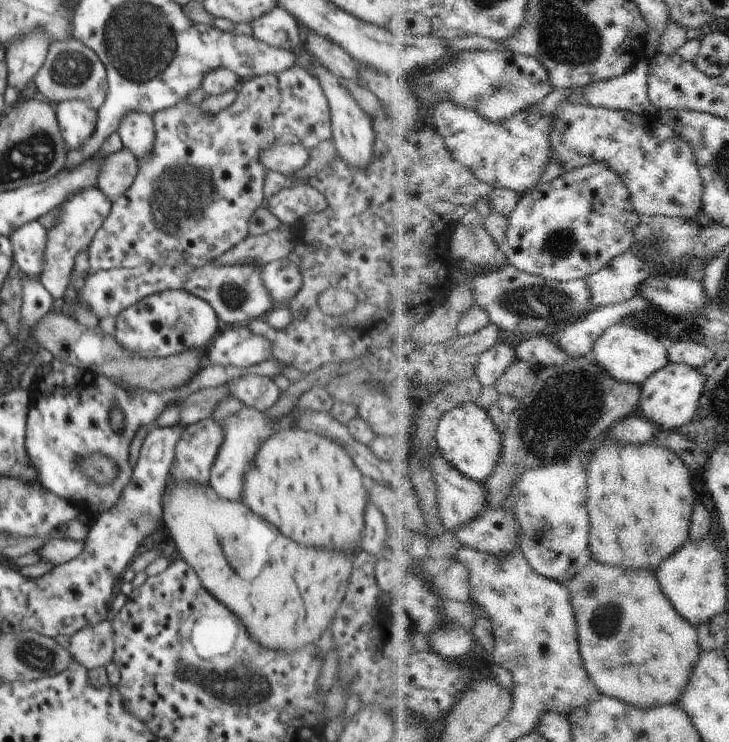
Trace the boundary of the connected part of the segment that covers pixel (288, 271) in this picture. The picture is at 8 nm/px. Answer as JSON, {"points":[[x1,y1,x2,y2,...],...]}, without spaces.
{"points":[[290,259,269,262,262,267,262,280,273,302,290,302,303,285,299,266]]}

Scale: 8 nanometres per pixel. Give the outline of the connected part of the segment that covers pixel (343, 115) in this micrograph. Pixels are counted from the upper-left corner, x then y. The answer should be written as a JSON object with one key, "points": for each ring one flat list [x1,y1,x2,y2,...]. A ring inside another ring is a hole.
{"points":[[311,56,311,68,308,70,321,84,331,110,332,139,337,148,338,156,350,167,364,171,375,158,375,132,370,116,358,105,337,77,324,67,314,56]]}

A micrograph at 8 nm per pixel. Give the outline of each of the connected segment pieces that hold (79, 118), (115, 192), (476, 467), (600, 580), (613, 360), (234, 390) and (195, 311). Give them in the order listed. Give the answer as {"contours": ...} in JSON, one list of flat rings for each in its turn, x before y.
{"contours":[[[80,99,56,104,55,113,68,150,77,149,93,132,97,123,97,110]],[[122,147,103,158,97,187,113,204,131,187,138,169,139,159,126,147]],[[472,401,444,415,437,430,436,443,442,454,467,477,487,483,503,457,505,433,498,430,487,409,482,408,478,401]],[[593,560,592,564,583,573,580,573,575,579,571,580,568,587,573,594,573,603,577,610,577,619,581,627,581,651,593,681,597,683,598,688,603,694,622,699,630,705,643,709,655,709,671,705,672,703,680,704,688,685,692,682,695,670,698,668,698,662,701,661,700,658,702,658,703,653,702,644,700,644,700,634,694,628,695,625,690,624,686,618,680,616,680,612,678,612,673,600,665,593,661,581,658,582,658,578,654,576,654,572,648,572,648,570,632,572,632,569,624,570,624,568,620,567,604,566,604,564]],[[622,322,611,326,596,343,592,356,599,368,625,383,646,384,650,378,671,363,670,343,656,332,636,324]],[[245,375,227,382,232,397,241,400,246,407,266,412,279,399,280,389,272,379,258,375]],[[168,289,143,298,122,310,115,320,115,339,126,353,137,353,150,359,169,357,192,349,204,350,223,326,216,311,203,299,182,289]]]}

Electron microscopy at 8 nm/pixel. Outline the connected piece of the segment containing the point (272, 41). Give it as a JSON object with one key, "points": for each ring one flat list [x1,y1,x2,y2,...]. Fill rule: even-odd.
{"points":[[280,6,251,22,254,37,270,46,292,51,300,46,300,26,295,16]]}

